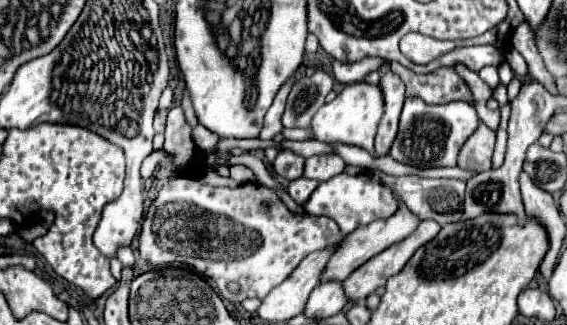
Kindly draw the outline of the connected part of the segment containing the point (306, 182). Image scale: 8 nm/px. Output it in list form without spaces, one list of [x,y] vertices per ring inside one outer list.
[[[297,178],[297,180],[289,182],[287,192],[289,192],[289,196],[291,196],[297,204],[303,204],[303,202],[311,196],[311,192],[317,188],[317,184],[319,184],[319,182],[313,182],[313,180],[309,180],[309,178]]]

